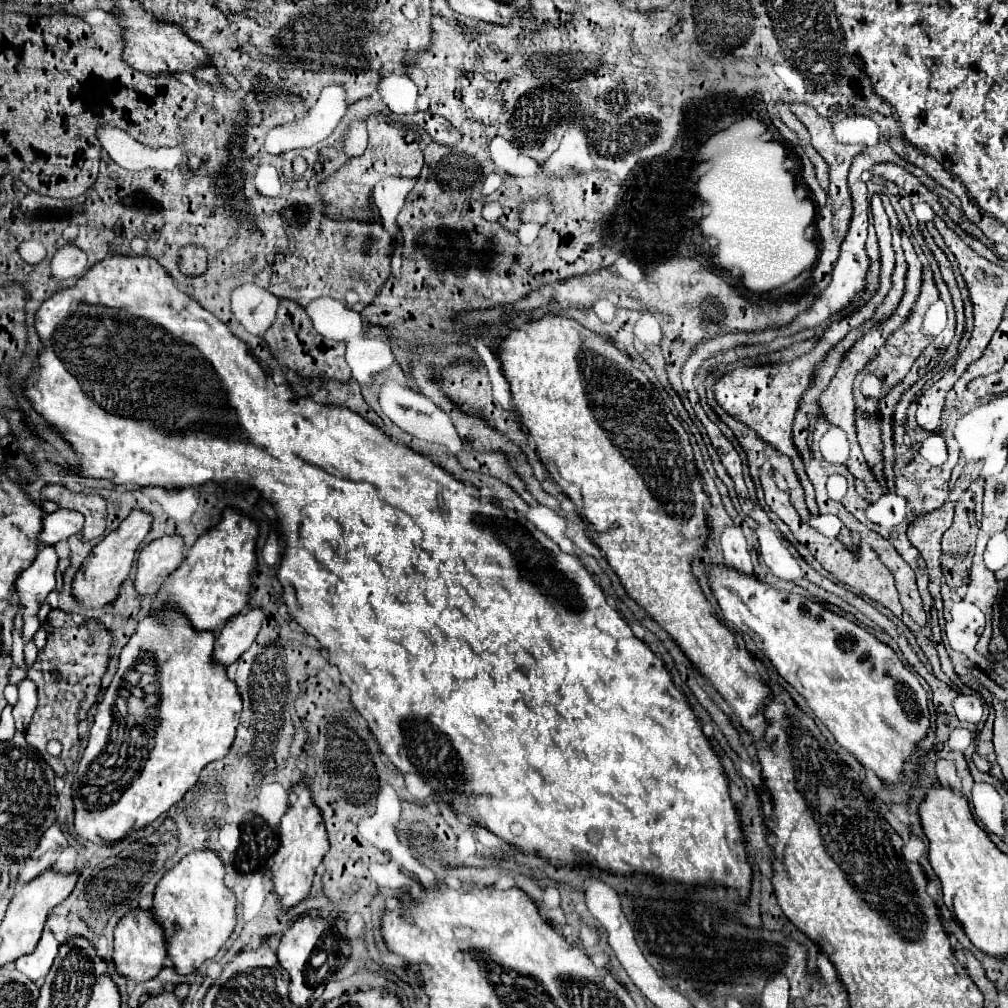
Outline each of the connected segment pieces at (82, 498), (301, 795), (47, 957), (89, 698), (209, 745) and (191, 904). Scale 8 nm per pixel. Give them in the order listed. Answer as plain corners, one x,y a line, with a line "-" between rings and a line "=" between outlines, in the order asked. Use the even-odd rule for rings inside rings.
44,486
40,492
42,500
56,502
60,508
80,512
86,522
82,530
82,540
94,540
104,534
106,528
106,502
98,494
74,494
64,486
=
298,784
292,788
290,800
288,800
288,812
282,818
278,828
278,838
280,838
280,846
266,866
272,872
272,882
278,894
280,908
290,910
310,894
316,866
322,862
328,850
328,838
326,838
326,828
322,826
322,814
312,804
310,790
306,784
=
44,928
42,938
40,938
36,950
34,950
32,954
26,954
26,956
18,958
16,968
18,968
24,976
28,976
32,982
42,980
42,978
48,974
48,970
50,970
56,954
58,954
58,946
60,946
60,944
58,944
58,940
54,938
54,934
52,934
48,928
=
52,610
48,618
54,626
54,632
48,634
44,650
38,652
34,666
28,670
28,678
38,686
38,706
24,734
26,742
42,754
44,760
54,768
54,772
58,776
64,776
66,768
62,760
68,756
68,750
78,742
78,728
74,726
74,716
78,720
84,720
88,716
88,710
96,704
100,680
108,666
112,634
104,630
98,622
76,626
72,618
62,610
-
50,740
58,740
62,744
62,754
58,758
54,758
46,750
46,744
=
252,608
246,614
238,614
220,630
218,640
210,632
194,632
188,620
178,612
166,610
158,612
156,616
146,616
140,624
136,634
124,646
120,654
120,668
130,670
142,656
156,658
158,668
158,694
160,694
160,708
158,708
158,726
122,726
122,728
96,728
96,718
90,728
88,746
84,756
78,764
76,778
72,782
72,800
74,800
74,832
84,840
100,840
100,842
118,842
124,840
130,832
136,832
150,822
154,822
160,814
164,814
170,806
178,804
182,796
196,784
200,770
214,760
220,760
228,754
240,712
242,700
234,682
228,680
226,668
236,662
256,640
260,624
264,620
264,610
=
212,850
188,852
156,884
152,918
162,926
166,952
178,974
196,972
206,960
214,958
234,928
236,898
224,884
224,864

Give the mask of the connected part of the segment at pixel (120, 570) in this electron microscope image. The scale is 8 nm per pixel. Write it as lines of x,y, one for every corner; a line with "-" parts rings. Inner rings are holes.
134,510
114,532
110,532
102,542
98,542
90,556
84,560
80,572
76,572
72,580
72,596
82,602
84,608
102,608
106,604
112,604
118,598
118,588
120,584
128,578
130,568
136,560
136,550
138,544
144,540
144,536
150,532
152,526
152,516

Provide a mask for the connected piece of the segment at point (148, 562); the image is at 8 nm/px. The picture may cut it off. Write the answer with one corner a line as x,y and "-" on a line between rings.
164,536
144,546
136,560
134,588
140,596
156,594
158,586
184,560
184,544
180,536

